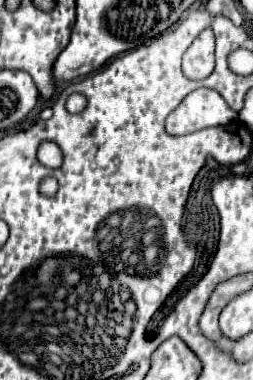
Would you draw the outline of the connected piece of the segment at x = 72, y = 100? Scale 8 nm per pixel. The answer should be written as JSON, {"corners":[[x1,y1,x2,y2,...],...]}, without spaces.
{"corners":[[74,93,66,101,66,109,72,113,81,112,86,107,86,98,81,94]]}

